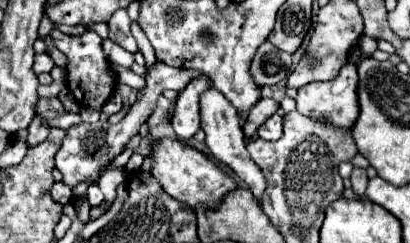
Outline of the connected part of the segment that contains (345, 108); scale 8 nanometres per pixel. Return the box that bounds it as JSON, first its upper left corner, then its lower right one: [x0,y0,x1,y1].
[298,63,356,129]

